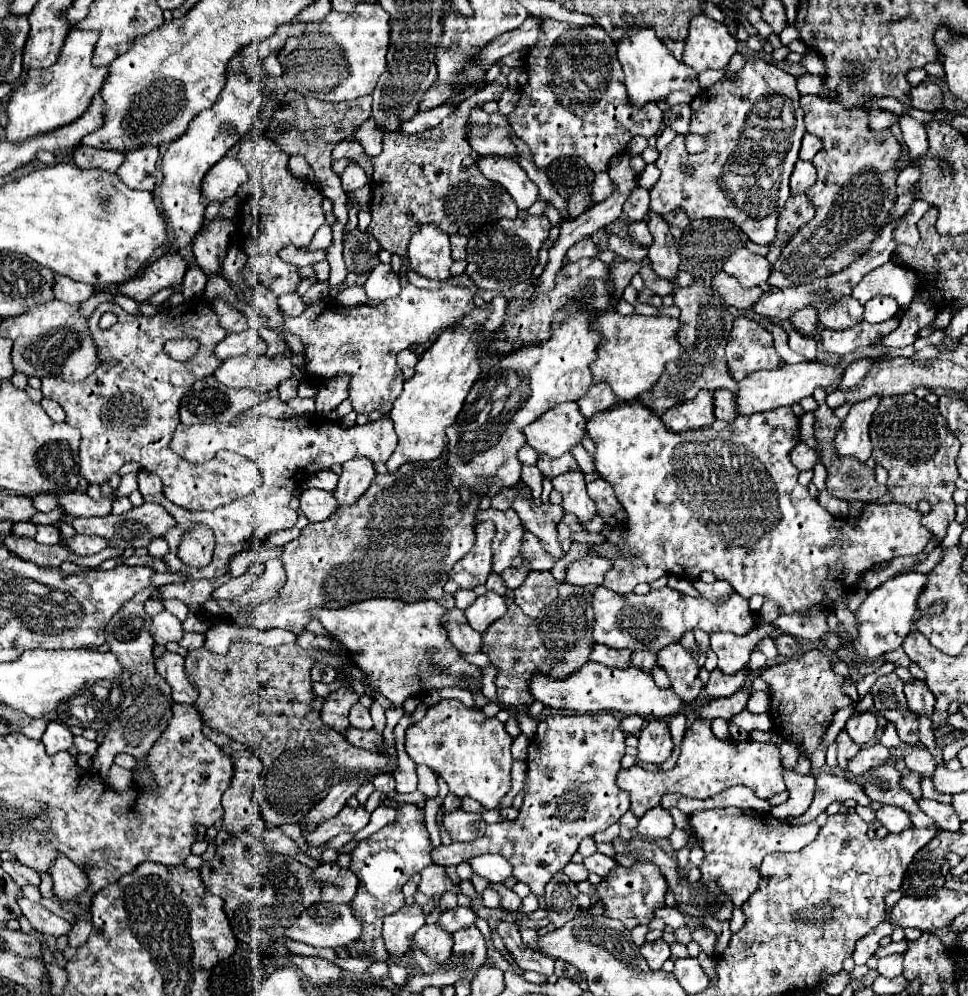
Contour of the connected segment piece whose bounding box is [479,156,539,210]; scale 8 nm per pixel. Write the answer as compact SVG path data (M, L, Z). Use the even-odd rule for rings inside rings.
M479 156L479 170L485 174L485 178L505 186L519 210L527 210L539 200L537 184L527 178L525 170L515 160L499 156Z

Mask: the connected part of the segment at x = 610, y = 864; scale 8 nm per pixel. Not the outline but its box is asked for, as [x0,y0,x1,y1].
[583,852,617,878]

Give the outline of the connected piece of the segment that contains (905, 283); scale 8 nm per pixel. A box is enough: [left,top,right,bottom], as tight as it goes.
[851,262,919,306]

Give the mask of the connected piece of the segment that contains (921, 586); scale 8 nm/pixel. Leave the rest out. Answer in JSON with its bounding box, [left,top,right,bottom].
[853,572,929,660]

